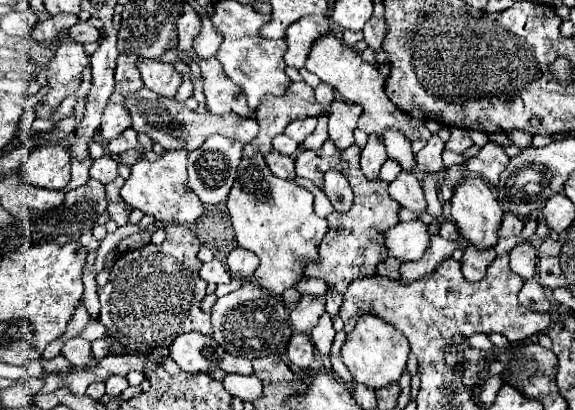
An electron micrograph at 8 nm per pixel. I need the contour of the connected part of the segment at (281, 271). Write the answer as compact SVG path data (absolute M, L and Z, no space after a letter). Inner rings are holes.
M254 154L252 158L242 158L242 162L238 166L238 174L236 174L236 184L232 186L226 204L228 204L228 214L232 220L234 232L236 232L238 246L252 250L260 258L260 266L254 272L254 280L262 288L266 288L278 296L286 288L290 288L298 280L302 280L302 270L308 262L318 260L318 246L320 246L320 240L324 238L324 234L328 232L328 222L314 214L314 196L308 190L300 188L296 182L274 176L268 170L262 154Z

